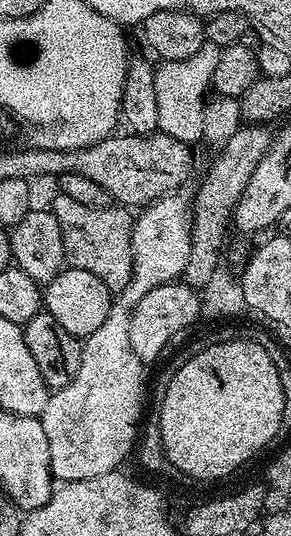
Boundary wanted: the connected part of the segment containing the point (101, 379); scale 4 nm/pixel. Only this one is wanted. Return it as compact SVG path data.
M182 190L171 192L169 196L162 196L158 200L155 200L153 204L145 205L145 207L137 213L136 219L134 220L134 229L132 230L132 270L134 271L132 278L128 282L128 286L124 286L124 290L113 297L108 318L104 318L104 326L100 326L100 330L96 330L91 336L85 337L82 346L82 357L80 358L80 370L76 374L76 378L72 382L68 382L68 386L51 391L48 402L44 406L40 419L44 426L44 434L48 436L50 472L54 475L55 481L69 482L71 480L87 480L88 478L96 478L100 474L113 472L121 465L118 463L133 450L134 439L136 439L136 441L139 439L140 428L138 430L138 419L142 416L142 395L146 392L146 380L142 377L142 371L144 371L142 360L136 358L136 354L128 342L128 326L130 325L130 316L134 313L134 308L140 302L140 298L144 298L144 294L148 294L148 290L156 290L156 286L177 281L179 277L183 275L190 254L192 231L191 197L189 195L185 196L184 193L185 191Z

